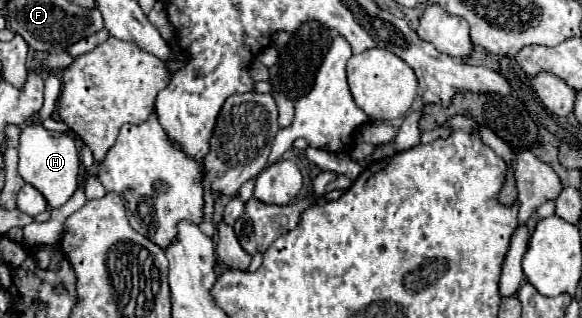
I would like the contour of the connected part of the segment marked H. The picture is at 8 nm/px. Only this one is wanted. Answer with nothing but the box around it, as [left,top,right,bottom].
[19,125,79,211]

